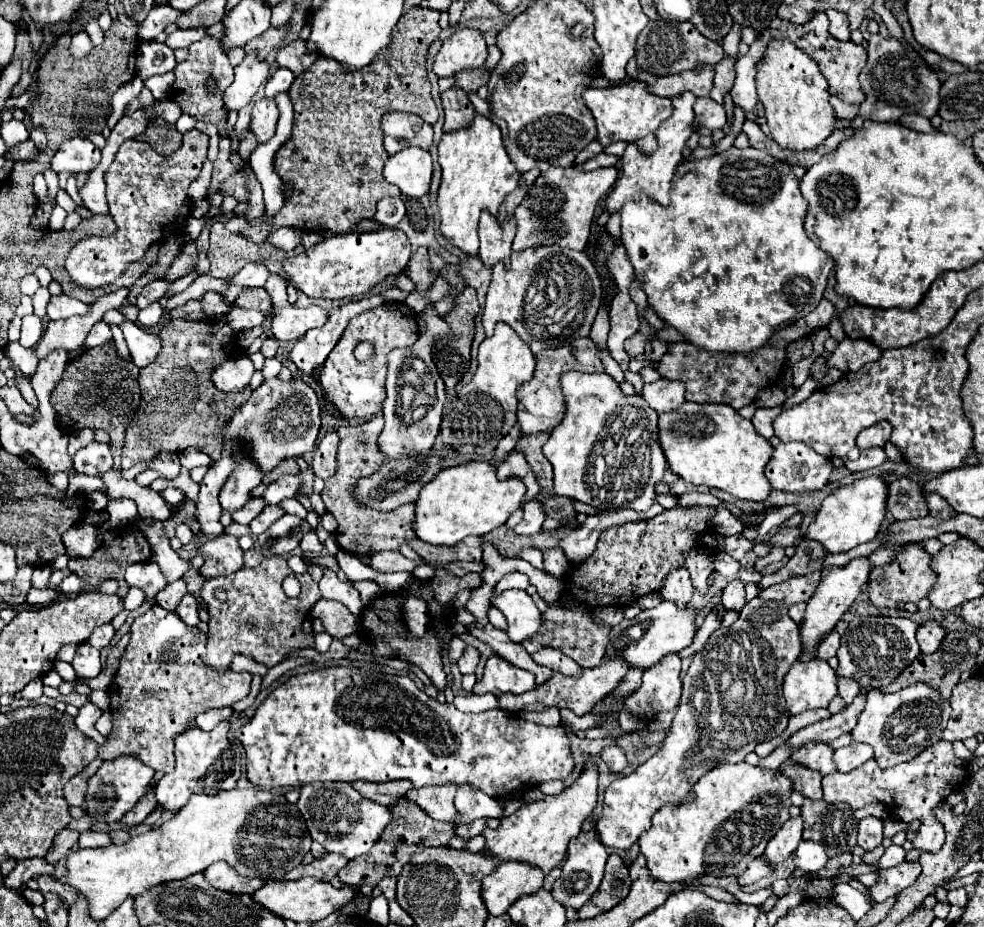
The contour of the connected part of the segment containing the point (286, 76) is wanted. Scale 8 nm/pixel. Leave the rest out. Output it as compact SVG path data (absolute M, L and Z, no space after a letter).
M277 69L271 77L269 77L269 81L267 81L267 85L265 85L265 97L269 97L269 99L273 99L275 95L279 95L281 91L287 91L289 89L289 85L293 83L293 73L289 71L289 69Z

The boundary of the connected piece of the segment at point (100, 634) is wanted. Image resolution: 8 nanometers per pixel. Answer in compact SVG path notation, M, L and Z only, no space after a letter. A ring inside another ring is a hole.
M97 627L97 631L93 631L93 635L87 639L87 643L101 651L101 649L105 649L111 643L113 635L115 635L115 629L101 629L101 627ZM95 637L97 637L97 641L95 641Z

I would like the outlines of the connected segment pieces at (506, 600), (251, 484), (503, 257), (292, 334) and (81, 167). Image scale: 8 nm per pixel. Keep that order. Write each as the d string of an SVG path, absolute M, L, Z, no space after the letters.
M511 589L491 595L491 607L497 607L507 619L507 637L515 643L529 639L539 631L541 613L525 591Z
M241 457L239 469L231 473L231 477L227 479L227 485L223 485L223 489L219 491L221 507L229 513L243 507L251 497L251 491L261 483L261 479L263 479L263 473L255 469L255 461L251 461L251 457Z
M483 211L481 221L479 221L479 239L481 239L479 259L481 263L485 267L493 267L499 261L507 261L507 257L511 255L513 237L515 237L515 219L509 219L503 225L499 225L493 215Z
M271 275L267 279L264 288L271 293L273 303L273 323L271 333L279 341L295 341L301 339L309 329L321 327L327 321L327 313L317 307L295 307L289 305L287 297L287 282L280 275Z
M69 139L53 155L53 171L71 171L71 173L91 173L101 161L101 151L89 139Z

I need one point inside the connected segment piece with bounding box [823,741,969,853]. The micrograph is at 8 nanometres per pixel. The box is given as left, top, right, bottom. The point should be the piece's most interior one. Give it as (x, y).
(912, 790)

